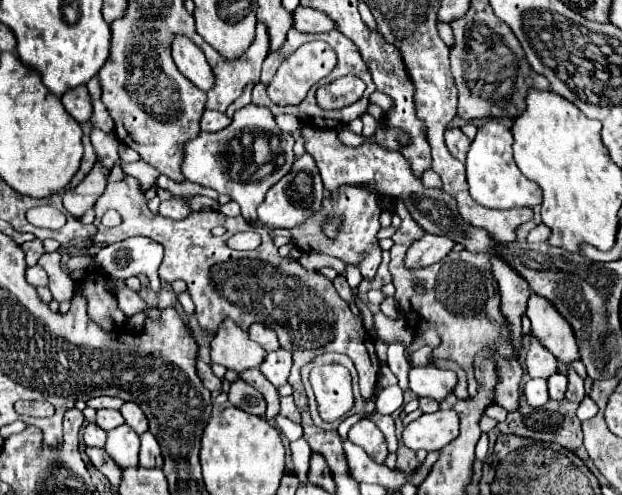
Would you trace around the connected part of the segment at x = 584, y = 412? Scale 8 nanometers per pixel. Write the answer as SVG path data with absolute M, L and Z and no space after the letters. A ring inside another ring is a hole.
M586 395L586 397L584 397L584 401L582 401L582 403L580 403L580 407L578 407L578 419L580 419L580 421L586 421L586 419L594 417L596 413L598 413L596 403L590 399L590 395Z

